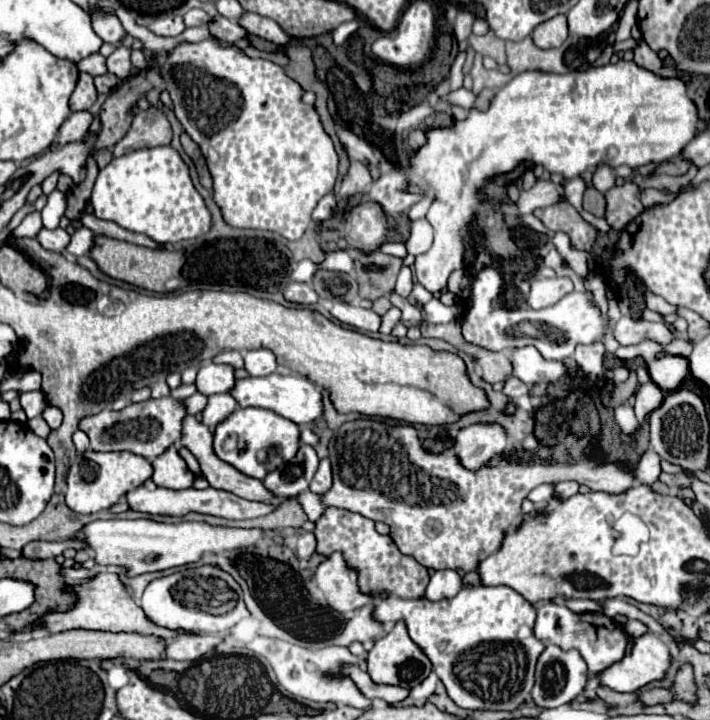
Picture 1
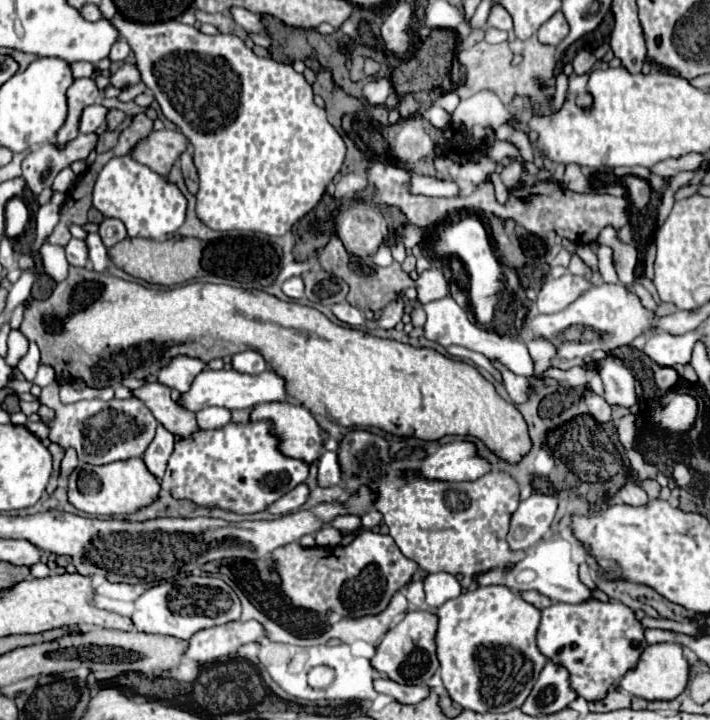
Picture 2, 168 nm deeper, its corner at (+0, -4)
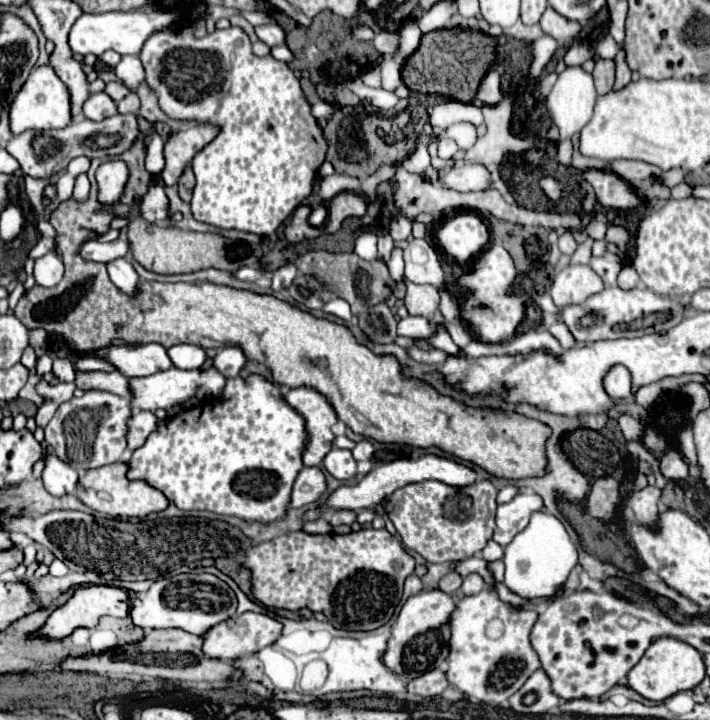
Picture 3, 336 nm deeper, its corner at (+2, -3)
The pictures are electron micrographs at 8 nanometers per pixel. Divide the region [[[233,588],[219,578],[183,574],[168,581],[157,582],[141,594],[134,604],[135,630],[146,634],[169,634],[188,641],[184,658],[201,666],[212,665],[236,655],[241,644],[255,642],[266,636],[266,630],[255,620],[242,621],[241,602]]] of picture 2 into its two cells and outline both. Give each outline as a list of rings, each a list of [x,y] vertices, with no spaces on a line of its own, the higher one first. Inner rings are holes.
[[[183,574],[168,581],[157,582],[141,594],[134,604],[133,625],[135,630],[146,634],[169,634],[188,641],[193,634],[204,628],[212,628],[242,619],[241,602],[233,588],[219,578]]]
[[[242,619],[204,628],[189,638],[184,658],[198,662],[201,666],[212,665],[233,658],[241,644],[264,638],[265,632],[264,626],[259,622]]]

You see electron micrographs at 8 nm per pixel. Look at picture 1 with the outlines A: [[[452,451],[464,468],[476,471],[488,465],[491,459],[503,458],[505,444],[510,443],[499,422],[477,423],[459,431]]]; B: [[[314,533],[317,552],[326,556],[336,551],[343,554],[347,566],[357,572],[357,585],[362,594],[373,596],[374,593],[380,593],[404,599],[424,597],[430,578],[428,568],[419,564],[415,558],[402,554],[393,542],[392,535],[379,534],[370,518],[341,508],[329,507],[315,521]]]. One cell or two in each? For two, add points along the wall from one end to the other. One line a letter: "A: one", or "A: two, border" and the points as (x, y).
A: one
B: one

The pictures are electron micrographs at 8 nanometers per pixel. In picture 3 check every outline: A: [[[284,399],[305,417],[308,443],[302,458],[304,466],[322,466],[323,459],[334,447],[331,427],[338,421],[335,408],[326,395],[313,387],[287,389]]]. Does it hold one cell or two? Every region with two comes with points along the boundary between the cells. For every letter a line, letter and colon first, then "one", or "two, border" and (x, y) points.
A: one

